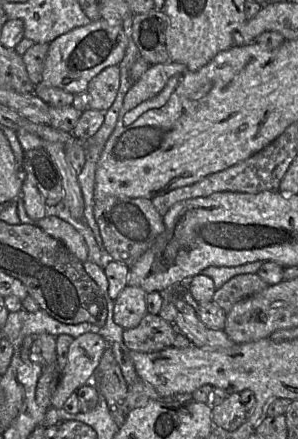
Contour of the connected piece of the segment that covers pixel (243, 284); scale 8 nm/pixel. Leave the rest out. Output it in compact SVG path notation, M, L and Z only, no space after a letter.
M257 273L241 274L217 289L212 301L228 313L236 303L261 292L268 286Z

